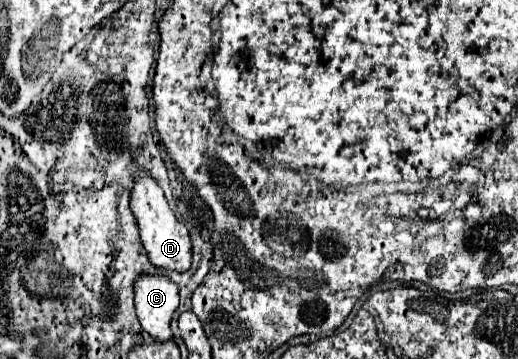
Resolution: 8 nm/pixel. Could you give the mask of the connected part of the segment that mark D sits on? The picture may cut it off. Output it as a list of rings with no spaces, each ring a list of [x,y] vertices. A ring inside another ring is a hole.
[[[135,175],[135,187],[133,187],[133,195],[131,195],[131,209],[137,217],[139,223],[139,233],[141,233],[141,243],[147,249],[149,261],[163,271],[187,271],[191,267],[193,261],[193,253],[191,253],[191,237],[189,231],[183,223],[179,223],[175,219],[175,215],[171,213],[161,187],[147,175]]]

